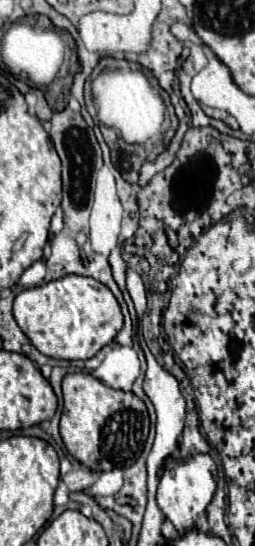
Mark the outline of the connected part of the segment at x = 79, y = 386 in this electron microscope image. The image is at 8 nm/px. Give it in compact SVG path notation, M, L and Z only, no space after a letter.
M67 373L63 377L61 437L67 451L91 471L125 469L135 463L149 435L145 403L125 391L117 391L95 379L91 373Z

